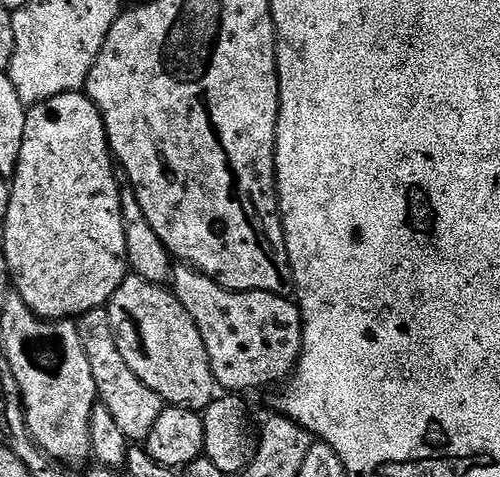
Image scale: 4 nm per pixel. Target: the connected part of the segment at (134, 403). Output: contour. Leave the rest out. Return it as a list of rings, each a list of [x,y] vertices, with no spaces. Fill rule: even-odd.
[[[96,307],[76,320],[77,329],[81,333],[83,349],[87,349],[87,361],[91,361],[91,373],[95,377],[97,398],[115,417],[122,433],[127,433],[130,444],[144,444],[145,439],[155,429],[155,421],[159,421],[159,413],[167,405],[165,400],[155,393],[155,389],[147,389],[135,373],[131,373],[131,365],[123,361],[123,353],[119,353],[117,338],[109,324],[109,313],[105,307]]]

